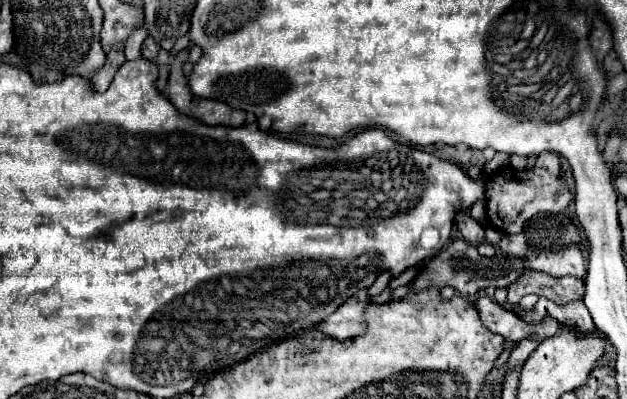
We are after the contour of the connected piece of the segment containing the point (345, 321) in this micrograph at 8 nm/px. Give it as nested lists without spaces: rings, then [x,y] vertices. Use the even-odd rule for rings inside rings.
[[[359,290],[351,300],[341,304],[341,308],[337,308],[337,312],[333,312],[323,324],[319,324],[317,330],[337,340],[347,340],[363,334],[367,330],[367,322],[363,320],[363,310],[367,304],[371,304],[369,292]]]

